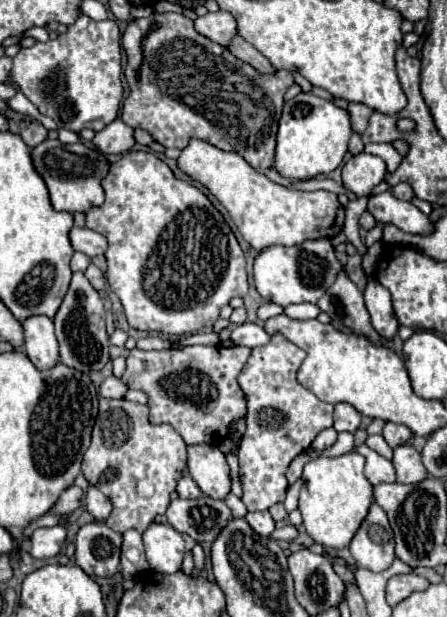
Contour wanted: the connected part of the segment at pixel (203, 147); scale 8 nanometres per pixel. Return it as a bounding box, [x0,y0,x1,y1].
[178,139,344,251]

